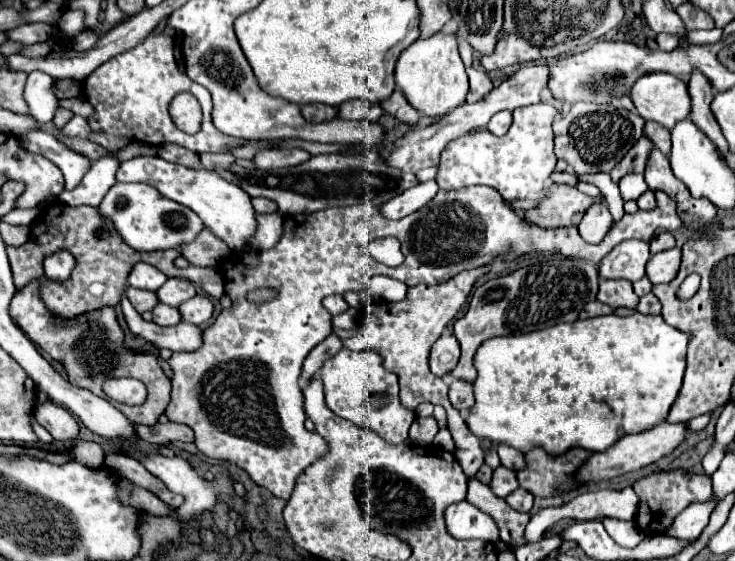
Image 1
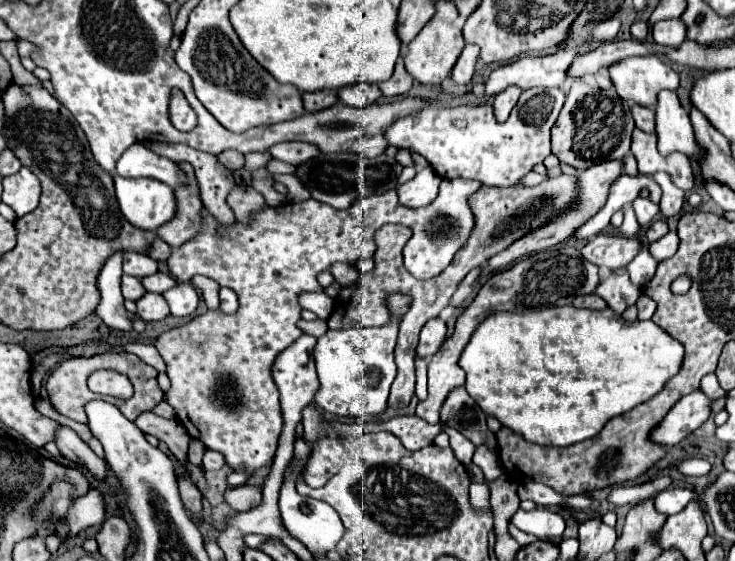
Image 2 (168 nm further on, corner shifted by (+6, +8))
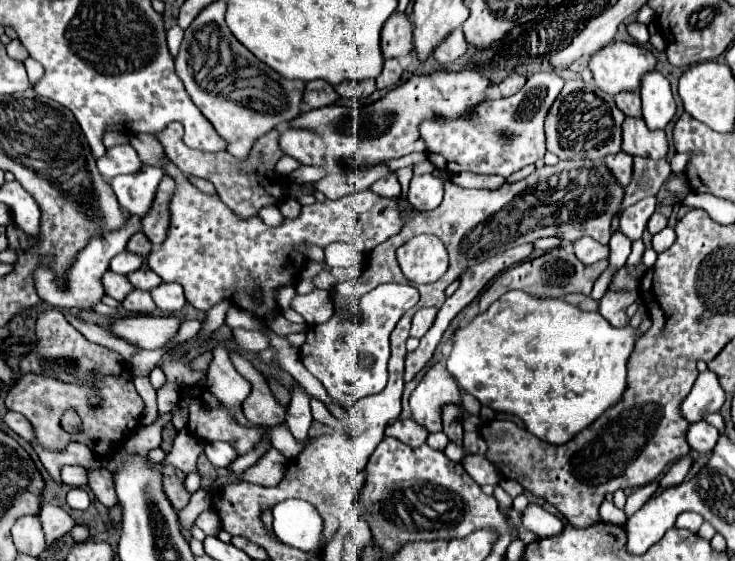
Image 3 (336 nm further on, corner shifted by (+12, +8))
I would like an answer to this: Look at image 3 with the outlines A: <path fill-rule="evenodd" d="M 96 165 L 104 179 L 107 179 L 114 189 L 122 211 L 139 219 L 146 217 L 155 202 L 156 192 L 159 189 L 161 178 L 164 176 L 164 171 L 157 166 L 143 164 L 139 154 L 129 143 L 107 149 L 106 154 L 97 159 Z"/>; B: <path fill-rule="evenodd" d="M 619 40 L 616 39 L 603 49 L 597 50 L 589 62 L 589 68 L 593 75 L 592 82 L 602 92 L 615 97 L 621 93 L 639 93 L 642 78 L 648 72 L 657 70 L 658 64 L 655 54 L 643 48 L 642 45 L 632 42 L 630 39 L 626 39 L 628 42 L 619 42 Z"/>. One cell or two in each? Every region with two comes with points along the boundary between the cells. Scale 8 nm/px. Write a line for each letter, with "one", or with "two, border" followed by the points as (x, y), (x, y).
A: two, border (143, 164), (135, 173), (119, 174), (109, 181)
B: one

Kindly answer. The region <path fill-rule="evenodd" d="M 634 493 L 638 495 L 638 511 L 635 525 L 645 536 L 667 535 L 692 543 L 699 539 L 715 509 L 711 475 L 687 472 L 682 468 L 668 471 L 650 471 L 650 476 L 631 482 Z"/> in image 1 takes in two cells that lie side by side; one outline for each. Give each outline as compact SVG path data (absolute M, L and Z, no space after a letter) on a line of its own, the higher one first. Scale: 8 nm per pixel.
M682 468L668 471L650 471L650 476L631 482L634 493L638 495L638 511L635 515L635 525L645 536L661 535L672 525L676 516L681 514L692 503L703 503L715 500L711 475L698 472L687 472Z
M716 500L703 503L692 503L687 506L681 514L668 527L663 535L682 539L692 543L699 539L710 518L710 514L715 509Z

